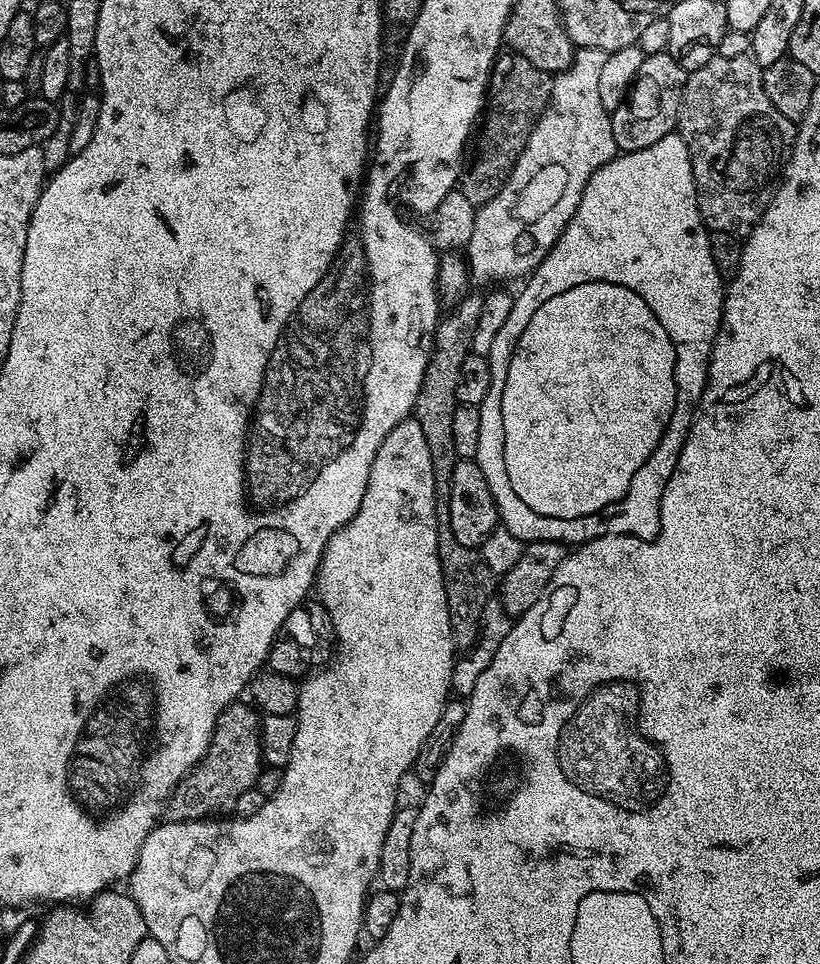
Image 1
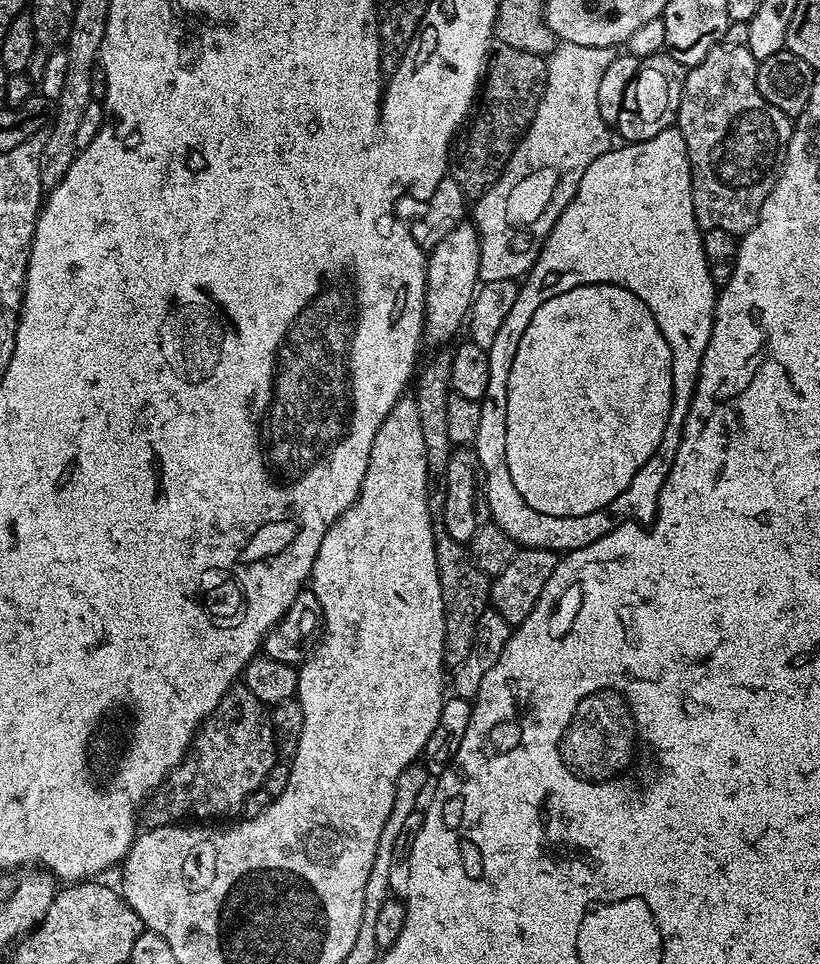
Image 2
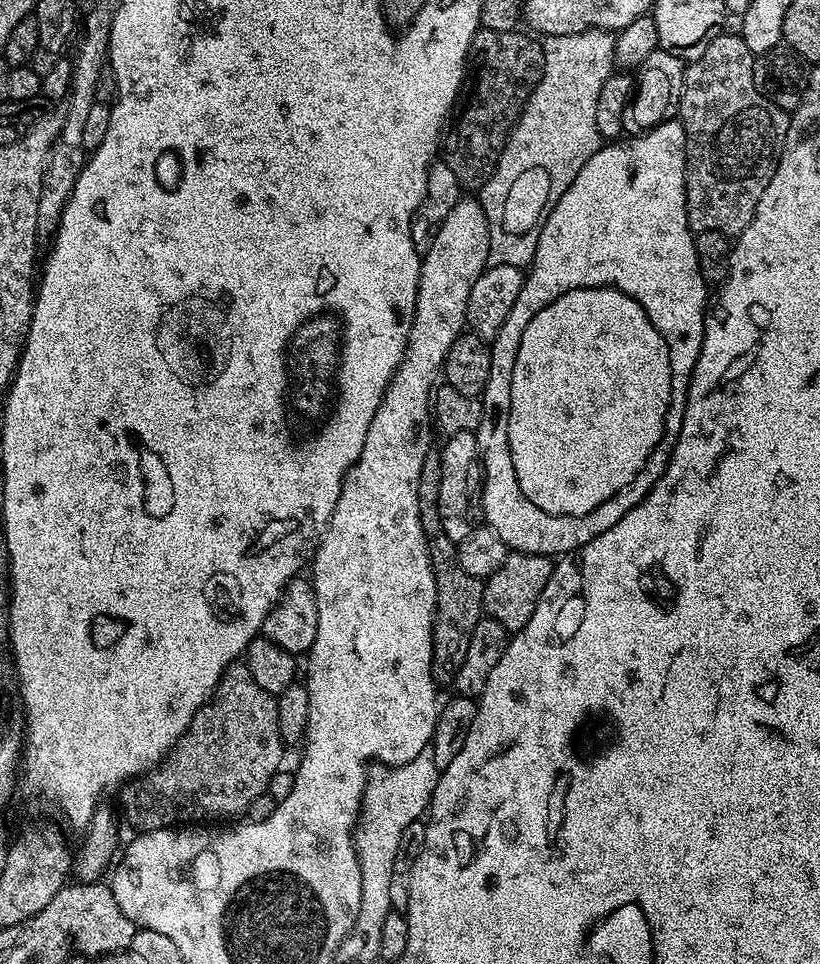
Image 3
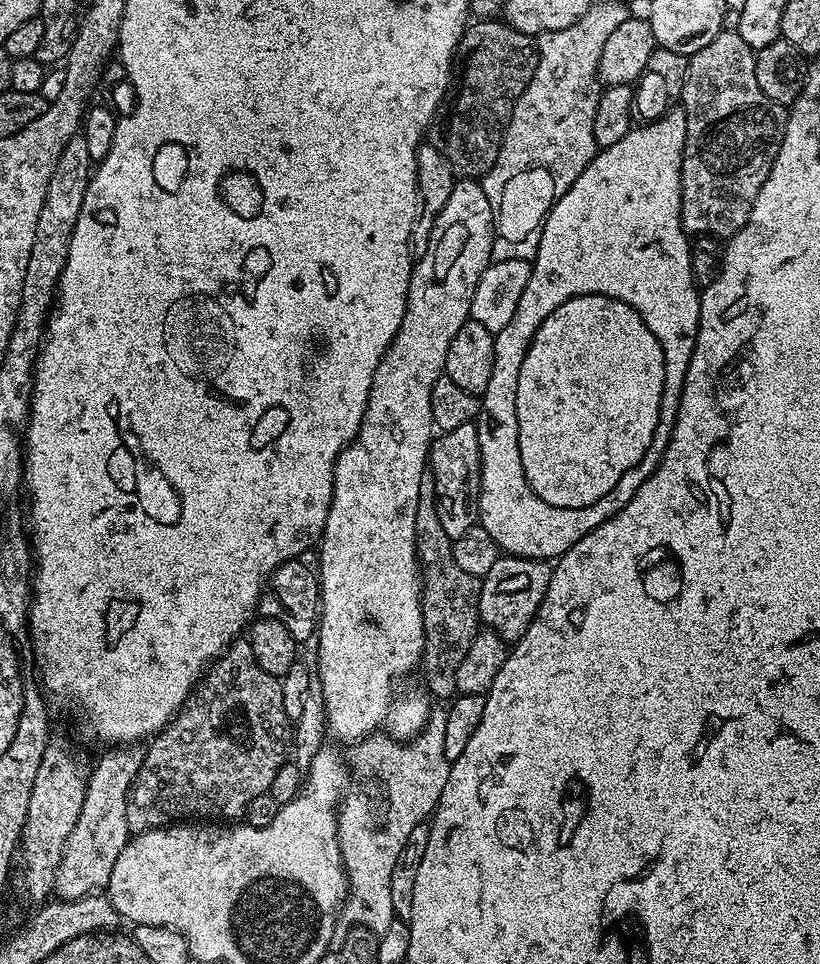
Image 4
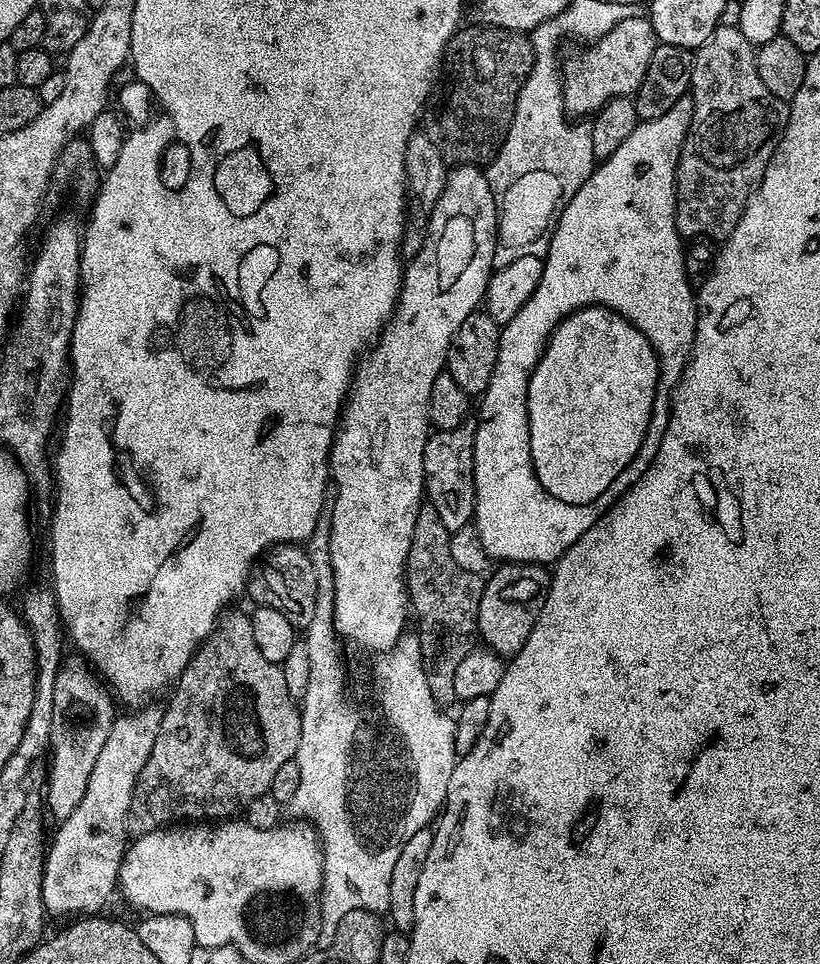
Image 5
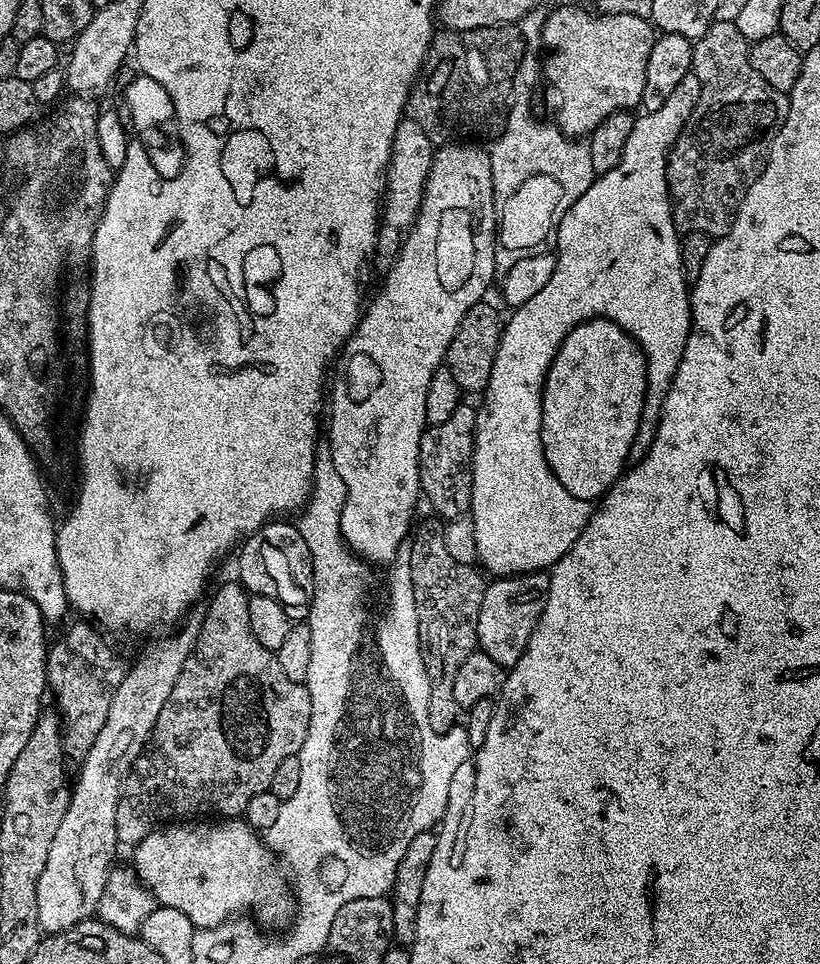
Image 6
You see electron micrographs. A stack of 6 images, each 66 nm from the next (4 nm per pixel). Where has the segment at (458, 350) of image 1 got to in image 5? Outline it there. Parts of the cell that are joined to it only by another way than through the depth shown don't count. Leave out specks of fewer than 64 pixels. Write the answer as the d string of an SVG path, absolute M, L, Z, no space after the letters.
M421 503L416 510L416 521L414 522L414 534L410 538L410 554L408 555L408 567L406 569L406 583L408 585L408 598L410 601L411 611L414 613L414 624L420 627L418 631L418 639L420 642L420 653L424 659L424 669L426 670L426 682L430 682L430 690L432 697L436 699L437 705L448 706L444 704L457 703L456 695L454 694L454 674L458 670L458 665L462 662L462 658L466 658L466 654L470 654L470 650L477 647L478 633L478 602L482 598L482 590L484 589L484 580L478 574L470 574L470 570L462 570L462 566L458 566L458 562L454 562L454 558L450 555L450 538L452 533L446 530L446 526L442 526L442 522L438 518L438 510L434 510L434 506L430 503Z

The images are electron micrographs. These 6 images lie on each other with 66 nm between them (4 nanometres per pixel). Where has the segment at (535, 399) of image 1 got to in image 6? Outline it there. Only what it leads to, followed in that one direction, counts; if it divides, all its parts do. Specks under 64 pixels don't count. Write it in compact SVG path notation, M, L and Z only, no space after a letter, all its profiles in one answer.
M584 320L560 344L544 379L540 437L554 478L558 478L574 498L599 501L625 471L628 455L637 447L636 435L642 431L647 373L648 359L635 338L609 320Z

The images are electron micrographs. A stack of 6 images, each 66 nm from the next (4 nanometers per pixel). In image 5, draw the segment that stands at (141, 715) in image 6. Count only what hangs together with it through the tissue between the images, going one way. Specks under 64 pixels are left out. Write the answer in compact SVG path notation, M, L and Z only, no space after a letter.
M140 706L135 710L129 711L129 716L124 714L117 715L116 720L112 723L110 730L110 738L106 738L106 743L102 746L102 750L98 754L98 762L94 762L94 771L90 774L90 782L86 782L86 794L82 794L82 802L78 802L78 806L74 806L74 814L70 814L66 819L59 821L56 837L51 837L50 843L46 848L44 858L44 873L42 874L42 902L44 903L45 913L49 917L52 916L68 916L67 918L80 918L85 914L96 914L101 911L100 908L108 899L111 898L112 892L117 891L118 881L120 879L120 863L124 861L124 849L130 840L130 829L128 827L128 811L132 805L132 791L138 782L138 774L142 770L142 766L146 766L146 758L150 758L150 750L154 750L154 738L158 738L158 730L160 723L164 717L163 711L159 707L146 708L150 706Z

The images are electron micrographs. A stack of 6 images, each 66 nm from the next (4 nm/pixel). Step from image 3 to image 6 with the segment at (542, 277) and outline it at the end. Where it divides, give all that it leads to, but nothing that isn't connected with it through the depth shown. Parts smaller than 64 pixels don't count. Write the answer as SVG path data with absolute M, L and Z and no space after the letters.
M690 71L686 74L686 78L682 78L682 82L678 82L678 87L670 93L670 98L666 98L665 104L660 109L654 110L653 112L644 112L636 116L634 130L630 130L630 138L626 138L626 150L622 150L622 160L618 162L618 166L614 166L614 170L610 170L609 172L599 173L596 179L593 180L590 190L586 190L586 194L582 194L582 198L578 198L578 202L574 202L574 206L570 206L570 210L566 210L566 214L562 218L562 222L558 226L554 237L556 265L554 266L554 274L550 274L550 282L546 282L546 286L542 286L542 290L538 290L538 294L534 294L534 298L530 298L530 302L526 302L522 306L515 308L511 313L512 317L510 317L509 320L507 317L506 323L503 325L500 333L498 354L494 354L494 370L490 370L490 382L484 387L482 393L482 399L484 399L484 401L478 404L476 414L476 441L474 442L474 454L472 455L472 506L470 515L474 522L474 538L478 542L478 554L476 555L476 559L479 567L483 569L485 573L493 572L491 574L493 577L521 576L524 572L538 572L551 569L552 565L557 564L558 561L568 553L570 546L574 546L574 542L578 542L582 530L588 525L592 517L594 511L593 505L582 498L574 498L574 494L570 494L570 490L566 490L566 488L558 482L558 478L554 478L554 474L546 462L546 454L544 453L542 438L540 437L544 379L548 376L552 360L556 357L556 352L559 350L560 344L567 338L570 332L584 320L602 319L614 322L619 328L625 328L626 331L635 338L641 350L644 351L644 357L648 359L646 398L644 399L642 431L636 435L636 443L640 446L647 446L651 444L654 438L656 424L660 421L662 406L666 402L666 394L674 382L674 374L678 374L678 362L682 362L682 350L686 350L686 338L692 333L690 284L682 270L682 258L680 257L681 233L678 231L674 218L672 217L672 202L668 199L666 170L668 169L668 151L674 146L678 134L682 134L682 130L686 126L690 114L694 114L694 106L698 106L699 97L700 83L698 82L695 72Z

